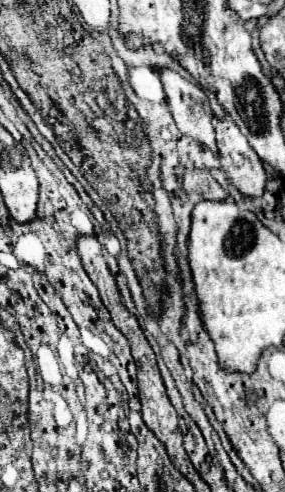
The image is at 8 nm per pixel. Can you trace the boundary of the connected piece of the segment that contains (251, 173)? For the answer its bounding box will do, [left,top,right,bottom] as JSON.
[215,117,267,199]

